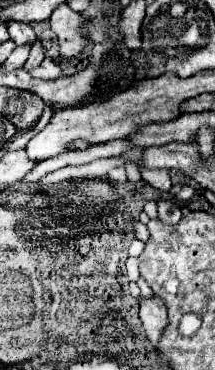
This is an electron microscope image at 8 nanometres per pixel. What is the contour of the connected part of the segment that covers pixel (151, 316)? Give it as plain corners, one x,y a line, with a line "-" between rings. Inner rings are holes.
153,295
153,297
139,297
139,317
143,321
143,329
149,337
149,341
157,347
157,339
161,335
161,331
165,329
167,325
167,309
165,309
165,303

